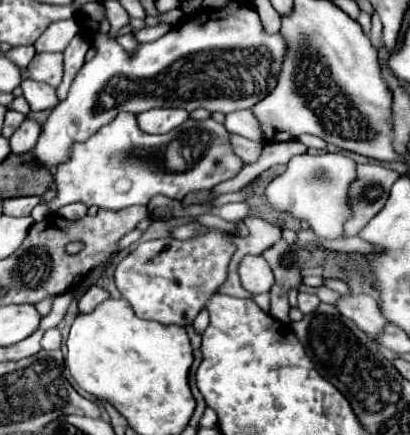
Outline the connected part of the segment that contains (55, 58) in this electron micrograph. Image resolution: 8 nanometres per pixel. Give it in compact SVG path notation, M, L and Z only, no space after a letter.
M38 53L30 63L28 71L34 81L44 81L52 87L58 87L62 83L64 73L62 53Z

